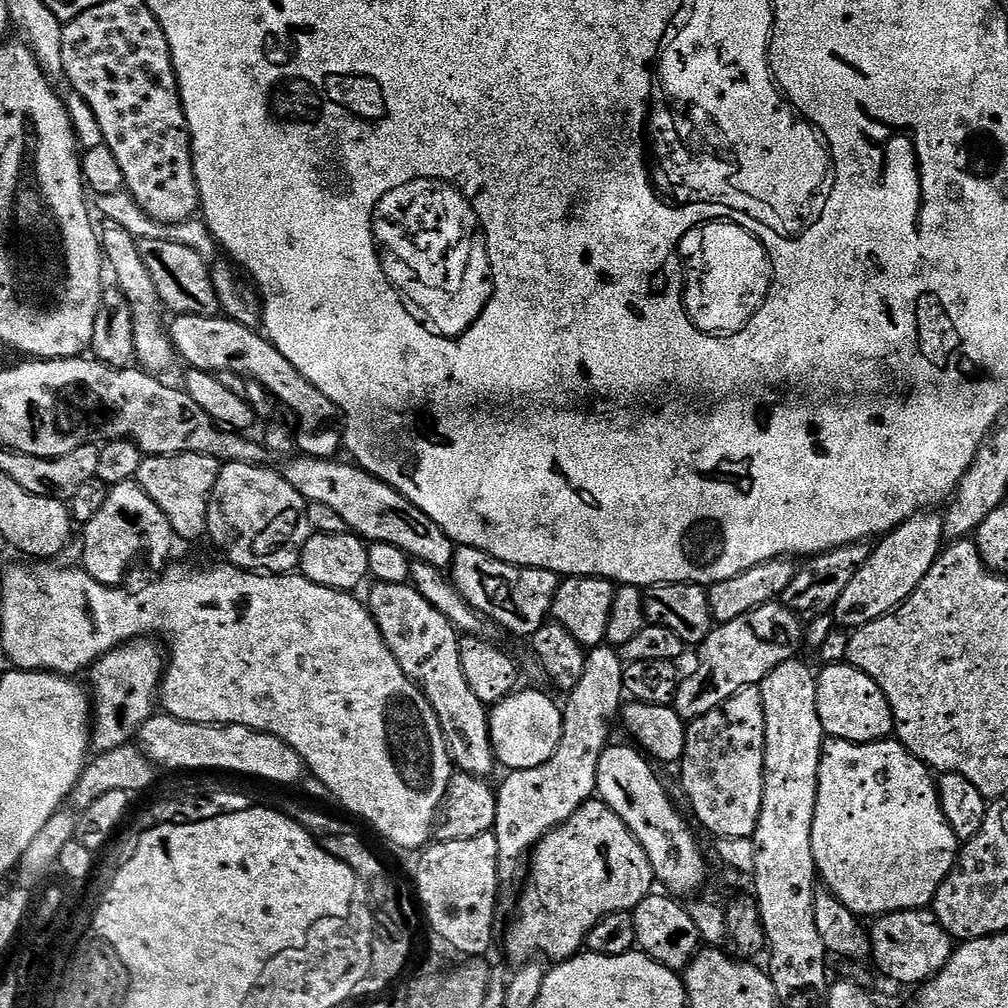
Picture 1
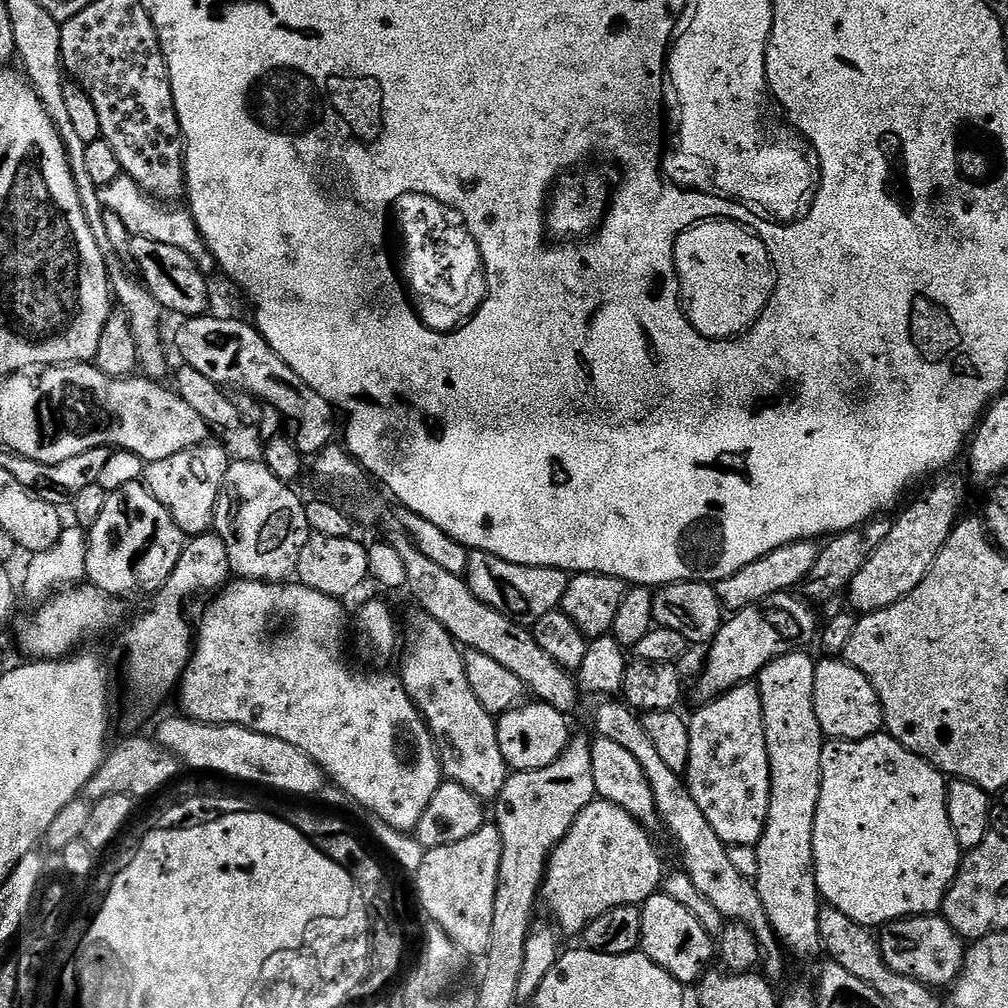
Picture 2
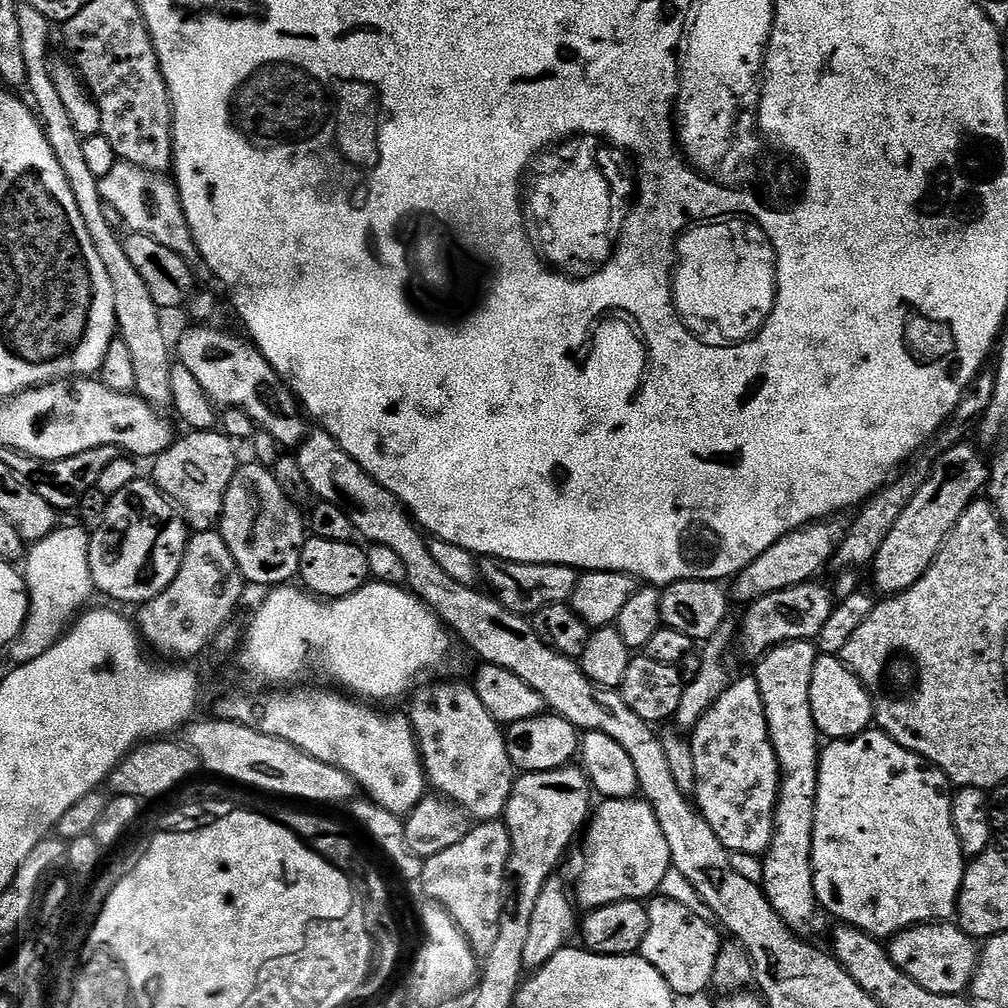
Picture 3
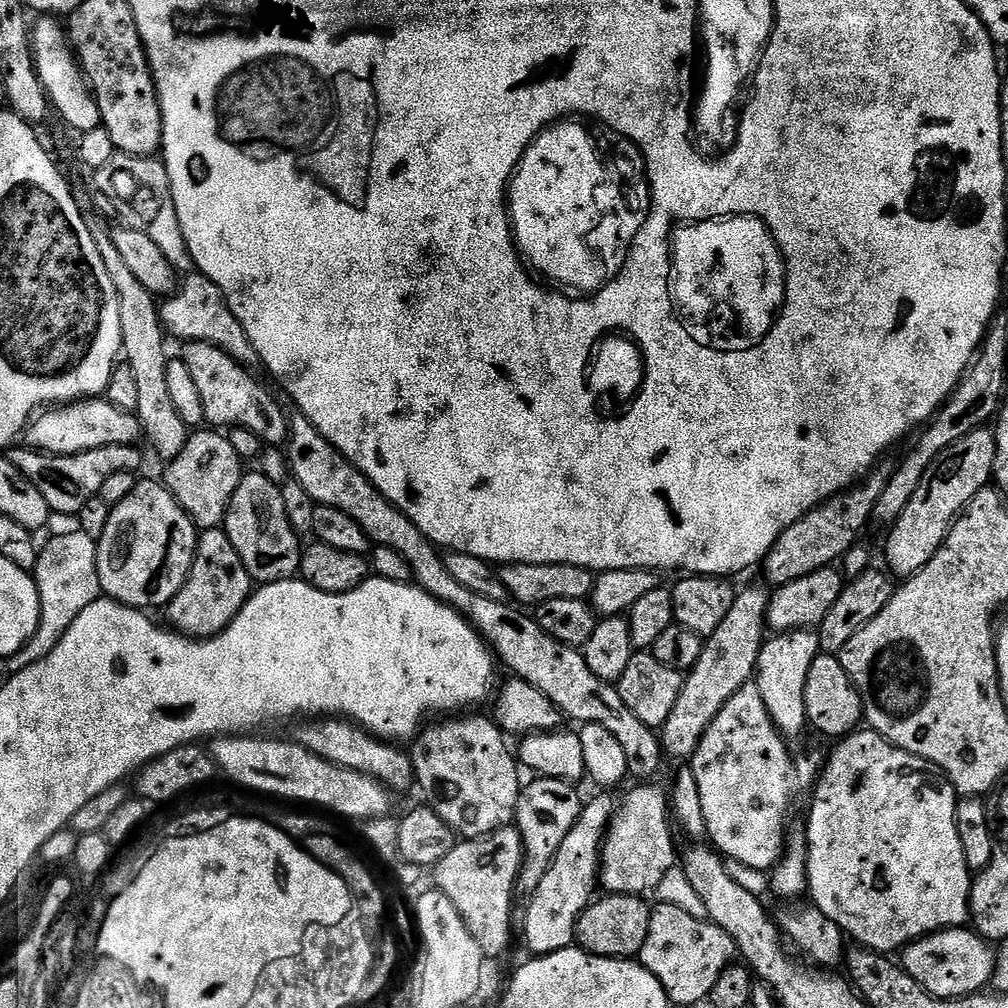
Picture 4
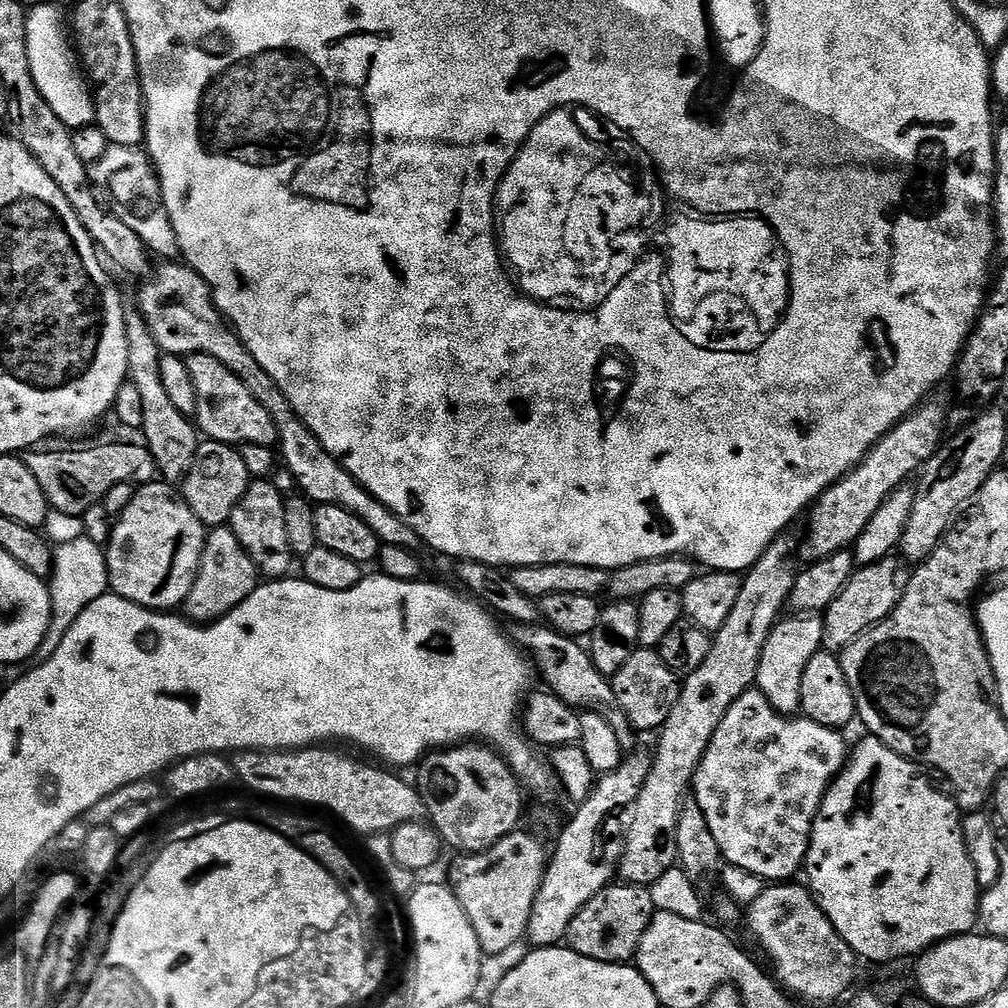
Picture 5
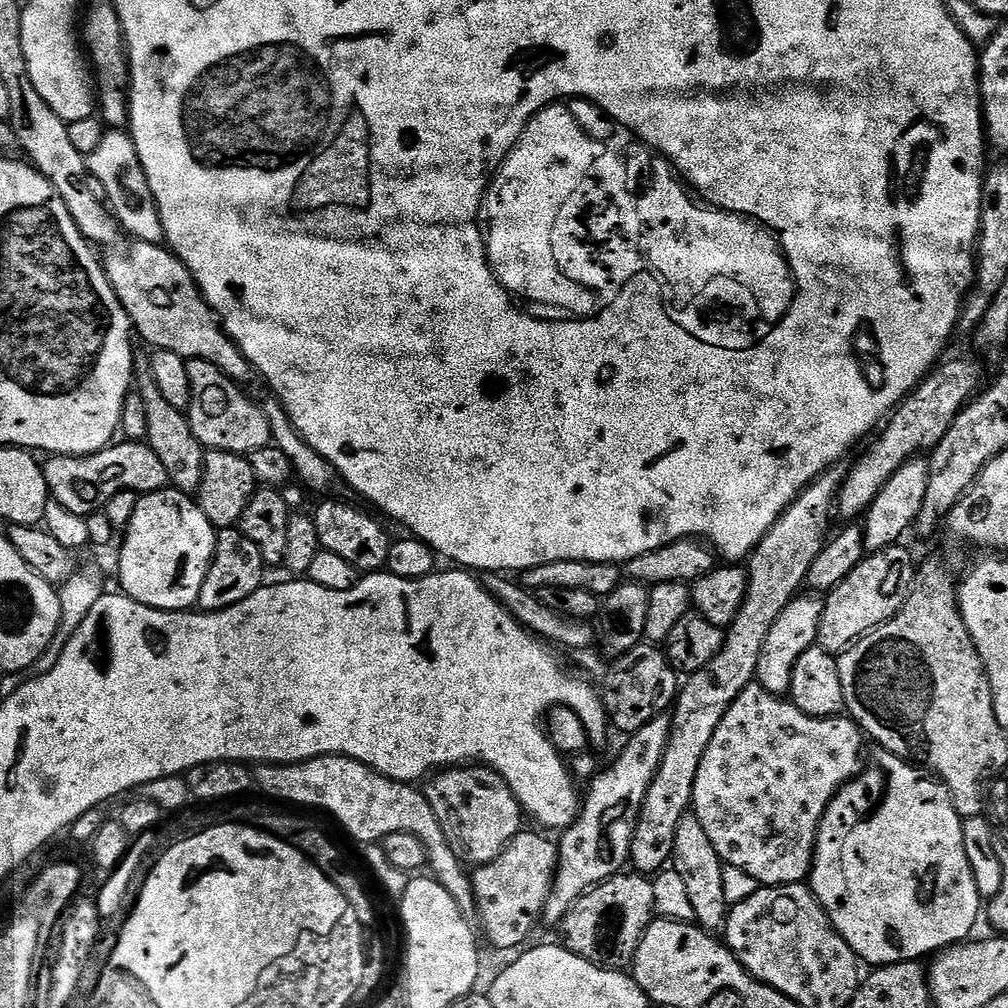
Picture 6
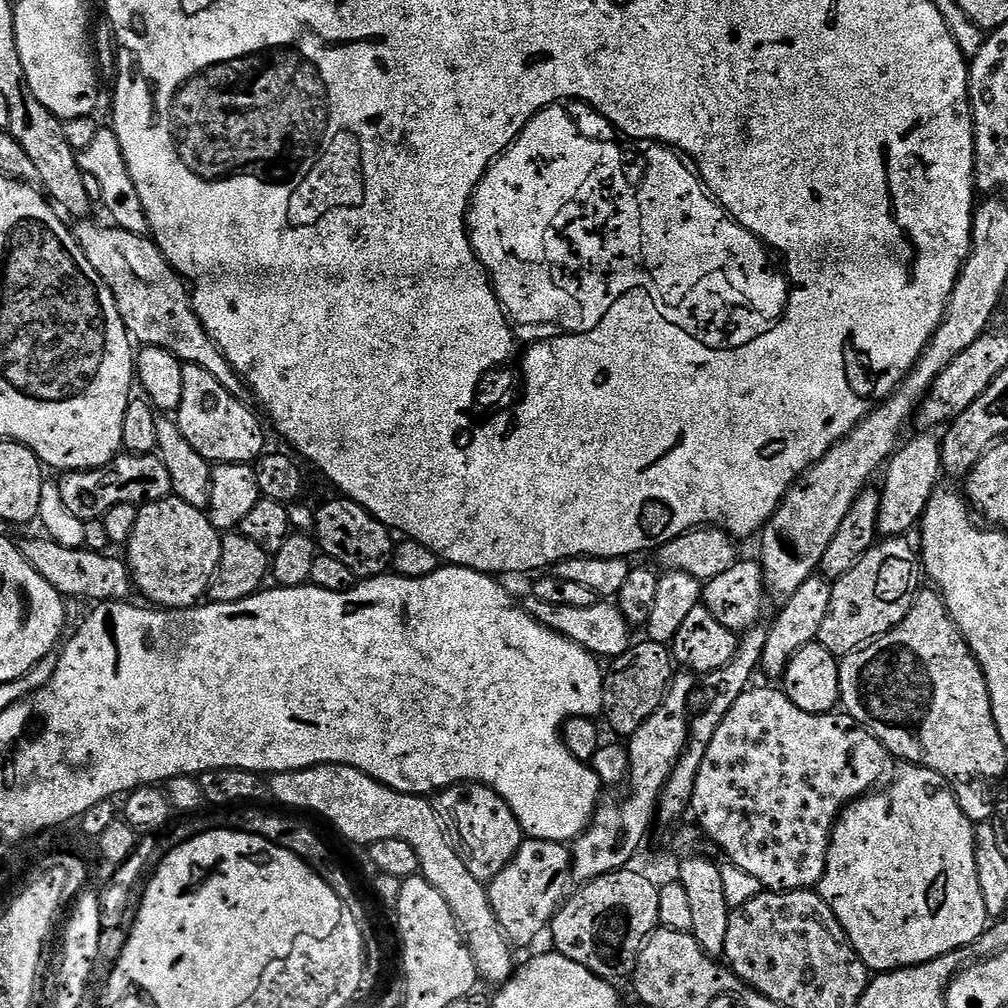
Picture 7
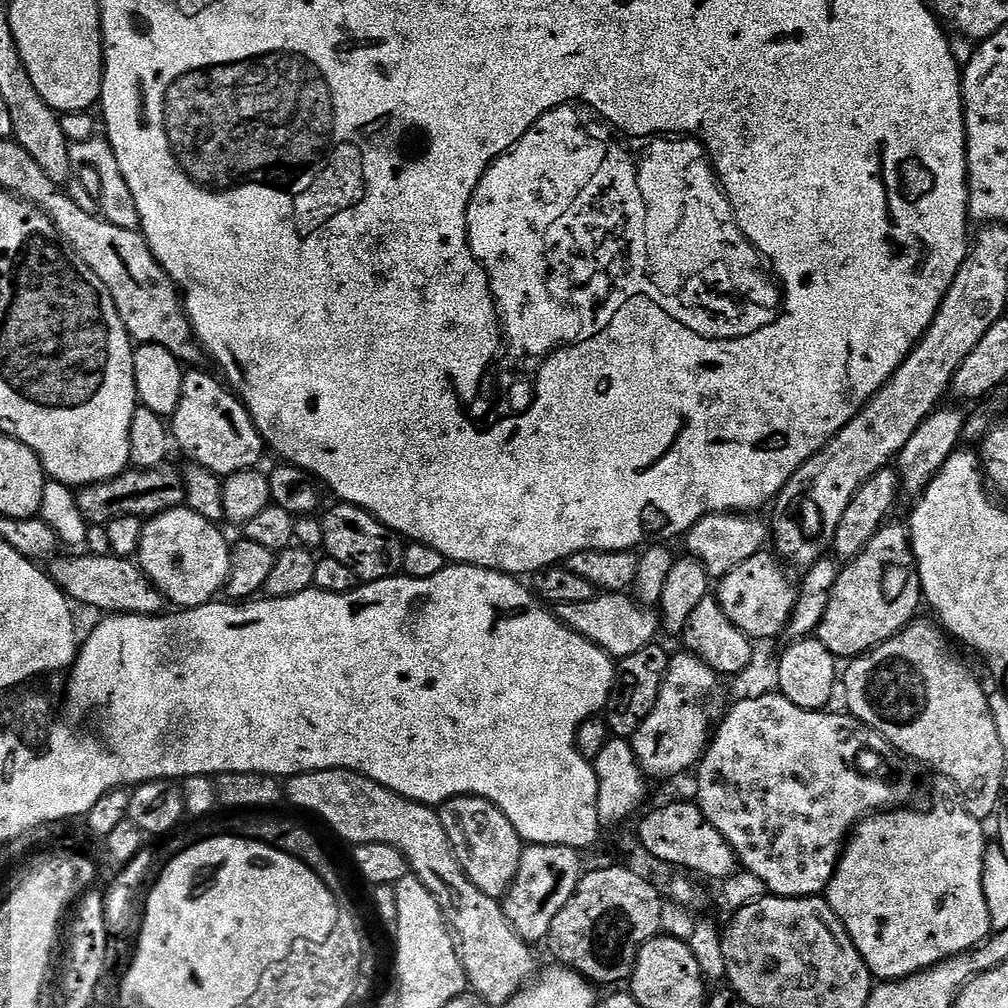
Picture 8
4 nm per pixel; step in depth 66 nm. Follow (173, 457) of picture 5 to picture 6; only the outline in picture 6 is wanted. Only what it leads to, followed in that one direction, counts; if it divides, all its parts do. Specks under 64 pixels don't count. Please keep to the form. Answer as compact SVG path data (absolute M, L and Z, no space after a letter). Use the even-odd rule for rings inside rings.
M147 355L135 357L134 380L138 385L138 395L146 402L146 415L149 422L146 443L154 450L154 454L158 454L162 466L166 466L169 485L179 492L199 493L206 449L200 445L198 438L194 438L194 430L190 430L187 415L181 409L170 406L170 402L166 402L166 398L162 398L162 390L158 390L158 386L154 382L152 366Z

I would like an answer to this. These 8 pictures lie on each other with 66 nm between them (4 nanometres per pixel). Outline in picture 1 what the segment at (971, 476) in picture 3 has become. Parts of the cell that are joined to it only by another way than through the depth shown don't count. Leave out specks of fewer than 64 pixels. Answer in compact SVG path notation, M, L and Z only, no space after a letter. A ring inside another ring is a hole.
M921 510L892 529L873 547L870 558L866 558L866 566L854 574L850 586L846 586L842 598L838 598L834 609L835 623L841 629L855 630L881 620L887 612L899 608L903 600L914 594L918 582L926 578L945 544L944 518L936 510Z

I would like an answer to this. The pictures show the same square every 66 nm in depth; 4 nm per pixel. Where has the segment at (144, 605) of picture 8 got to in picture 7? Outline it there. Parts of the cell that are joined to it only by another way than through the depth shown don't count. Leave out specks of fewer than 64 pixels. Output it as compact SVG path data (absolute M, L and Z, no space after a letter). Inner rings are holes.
M41 538L41 540L24 540L18 544L20 553L24 556L54 590L58 590L65 598L77 596L80 600L91 602L107 602L109 600L127 601L134 592L132 570L123 559L115 560L112 554L91 552L88 548L71 548L58 546L58 542Z

